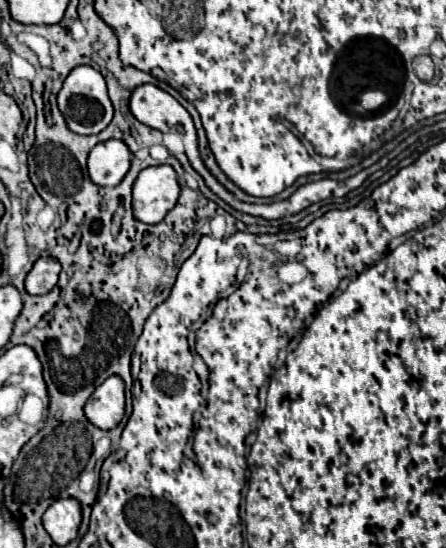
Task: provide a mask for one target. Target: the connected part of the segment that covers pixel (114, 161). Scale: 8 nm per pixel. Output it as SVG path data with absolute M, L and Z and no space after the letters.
M106 140L92 148L88 156L88 174L94 184L116 186L130 170L130 148L122 140Z

